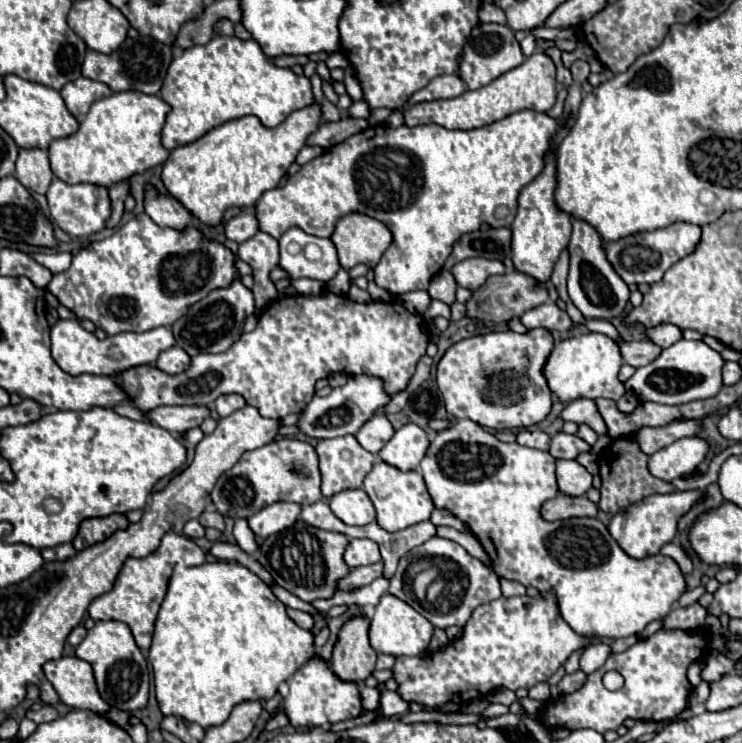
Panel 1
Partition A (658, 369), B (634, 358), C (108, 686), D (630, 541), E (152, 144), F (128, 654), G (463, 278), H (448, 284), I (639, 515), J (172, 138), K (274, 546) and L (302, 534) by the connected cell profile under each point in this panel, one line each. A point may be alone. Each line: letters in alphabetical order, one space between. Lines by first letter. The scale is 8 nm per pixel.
A
B
C F
D I
E
G
H
J
K L

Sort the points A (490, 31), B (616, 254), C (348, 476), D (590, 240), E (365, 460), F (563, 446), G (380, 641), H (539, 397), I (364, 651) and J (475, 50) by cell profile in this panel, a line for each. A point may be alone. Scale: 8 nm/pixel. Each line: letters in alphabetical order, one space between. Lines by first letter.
A J
B
C E
D
F
G
H
I

